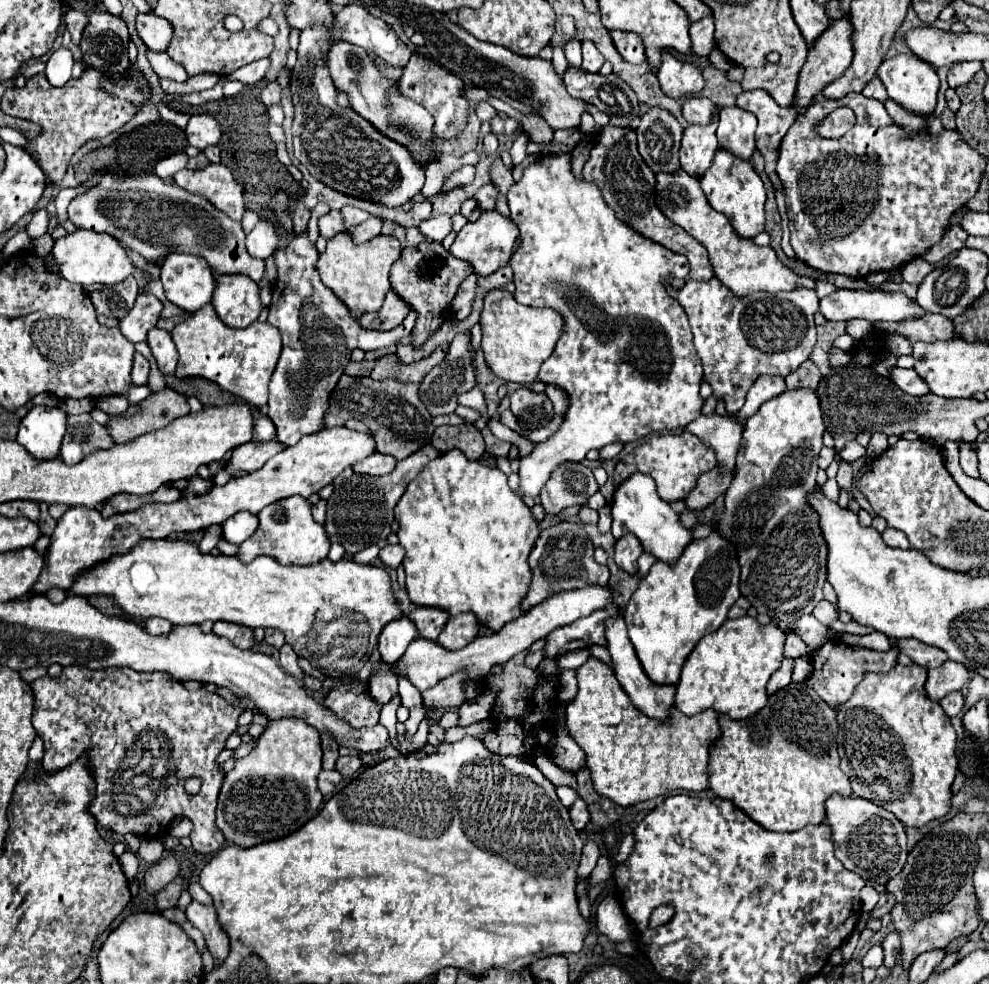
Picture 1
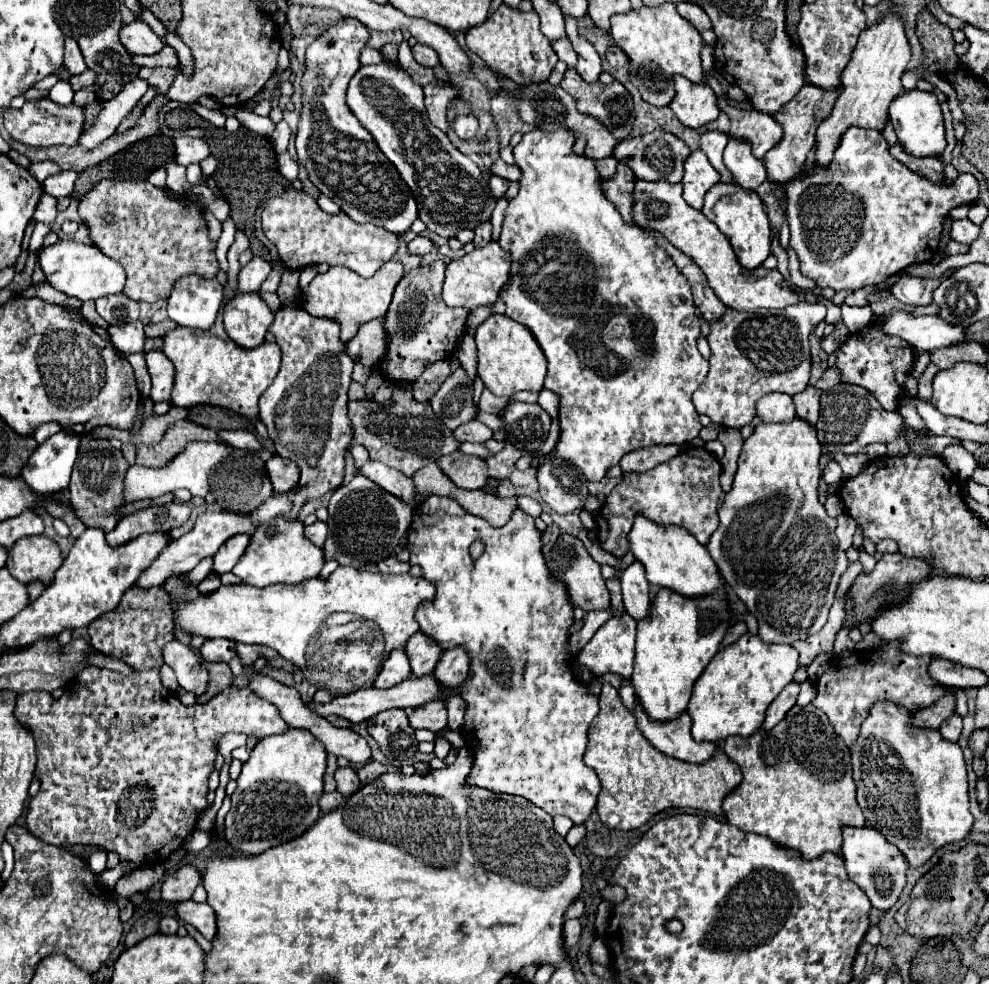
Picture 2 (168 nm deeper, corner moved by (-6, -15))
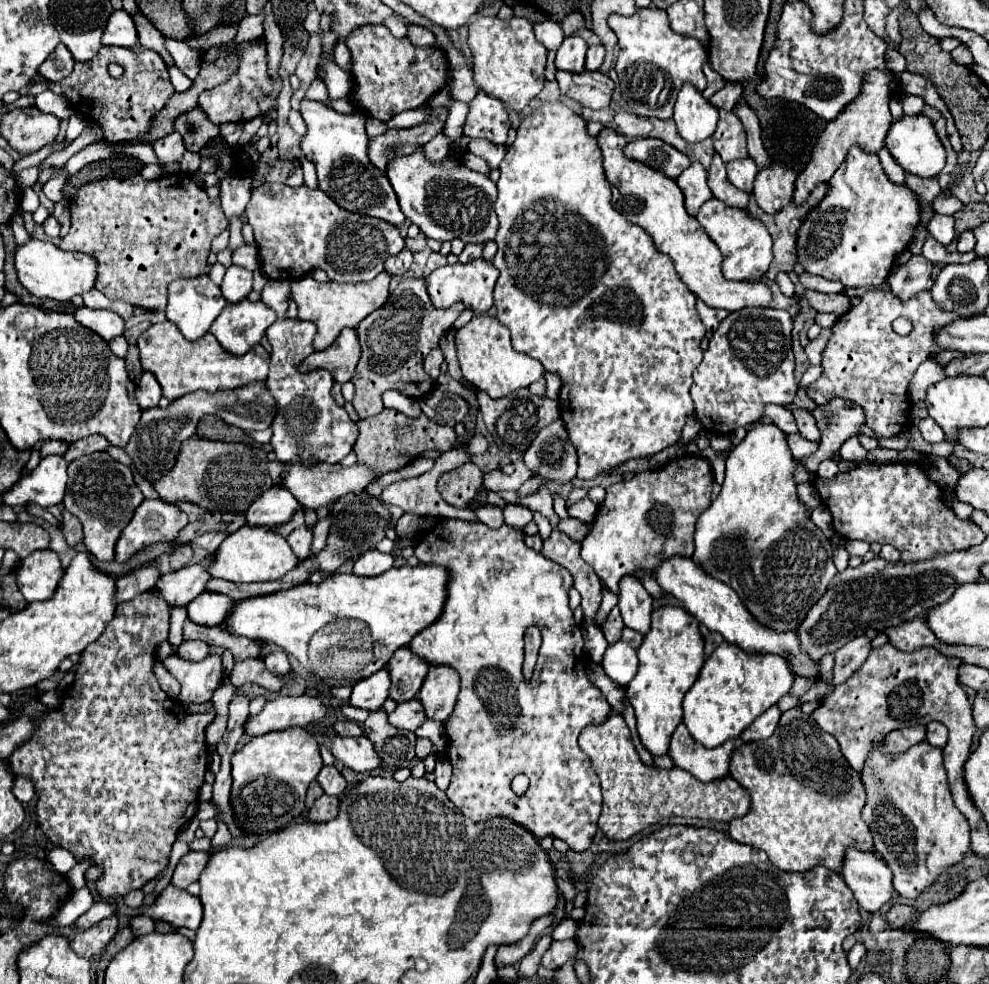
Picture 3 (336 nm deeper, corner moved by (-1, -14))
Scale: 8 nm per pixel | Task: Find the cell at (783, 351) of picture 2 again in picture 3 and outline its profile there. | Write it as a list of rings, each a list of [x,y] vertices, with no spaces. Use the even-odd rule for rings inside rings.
[[[743,308],[731,312],[719,328],[713,332],[709,340],[709,348],[705,350],[703,362],[695,368],[691,398],[695,402],[695,416],[701,420],[703,428],[709,434],[731,434],[739,426],[747,426],[749,422],[763,416],[763,404],[773,402],[787,406],[793,402],[795,392],[799,388],[795,380],[795,356],[791,348],[791,330],[793,318],[787,310],[777,308]]]

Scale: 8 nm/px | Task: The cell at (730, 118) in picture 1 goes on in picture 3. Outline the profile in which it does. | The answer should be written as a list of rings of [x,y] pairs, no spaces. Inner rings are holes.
[[[745,158],[745,160],[733,160],[727,164],[727,178],[733,186],[737,186],[743,192],[751,192],[753,190],[753,180],[757,176],[757,164],[753,158]]]

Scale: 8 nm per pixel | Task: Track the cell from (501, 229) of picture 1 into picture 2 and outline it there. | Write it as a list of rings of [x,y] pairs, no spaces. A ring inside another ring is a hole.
[[[490,241],[482,249],[474,249],[472,253],[466,253],[464,257],[450,261],[446,267],[446,281],[442,291],[444,303],[448,307],[466,307],[466,309],[494,305],[498,299],[500,287],[508,279],[508,263],[510,263],[508,253],[494,241]]]

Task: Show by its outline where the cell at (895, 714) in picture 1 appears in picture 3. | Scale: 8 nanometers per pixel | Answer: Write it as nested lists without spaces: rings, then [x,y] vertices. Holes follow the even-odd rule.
[[[885,740],[875,742],[865,760],[865,768],[861,772],[863,790],[867,792],[867,802],[863,806],[863,820],[871,828],[875,850],[887,860],[893,870],[893,886],[901,896],[917,898],[935,878],[959,862],[969,848],[969,824],[967,818],[957,810],[951,798],[951,790],[947,784],[947,772],[943,768],[943,750],[931,746],[927,740],[911,746],[909,750],[889,756],[885,750]]]

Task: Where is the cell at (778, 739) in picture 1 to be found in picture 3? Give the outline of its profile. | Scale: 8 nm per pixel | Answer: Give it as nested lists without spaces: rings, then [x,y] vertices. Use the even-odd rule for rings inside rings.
[[[795,708],[783,712],[775,734],[767,740],[743,742],[731,756],[729,774],[751,794],[751,808],[745,816],[729,822],[729,834],[737,842],[745,842],[757,850],[765,850],[771,862],[781,870],[811,870],[821,864],[829,870],[841,872],[843,854],[847,846],[859,846],[861,850],[873,848],[869,826],[861,818],[865,794],[859,782],[859,774],[851,770],[843,758],[837,740],[821,730],[813,716],[795,716]]]

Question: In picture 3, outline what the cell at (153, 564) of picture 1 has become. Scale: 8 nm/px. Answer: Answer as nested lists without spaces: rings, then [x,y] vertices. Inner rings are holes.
[[[419,564],[415,568],[397,566],[373,578],[331,574],[321,584],[305,582],[291,590],[237,600],[221,628],[235,636],[277,644],[287,654],[295,656],[303,668],[321,682],[345,686],[355,684],[355,676],[367,678],[381,670],[397,648],[407,646],[419,630],[435,622],[443,610],[447,594],[445,586],[447,570],[435,564]],[[353,632],[355,640],[349,644],[341,640],[347,640]],[[337,648],[343,656],[333,666],[325,664]]]

